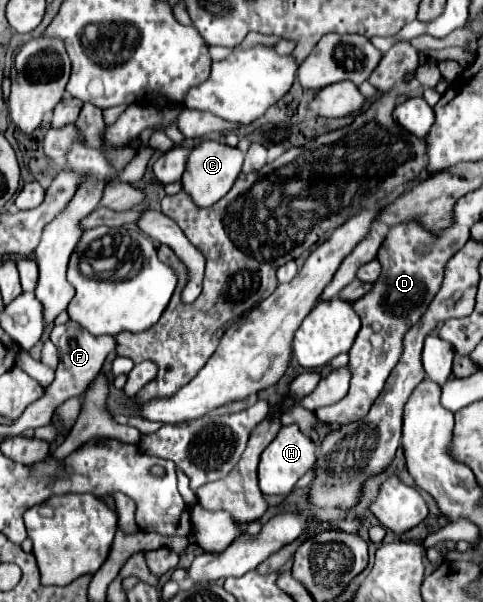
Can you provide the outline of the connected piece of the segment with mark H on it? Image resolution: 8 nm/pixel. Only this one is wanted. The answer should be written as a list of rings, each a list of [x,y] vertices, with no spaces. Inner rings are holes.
[[[285,425],[279,429],[277,437],[267,445],[259,461],[259,487],[265,495],[287,495],[293,485],[315,465],[315,443],[301,433],[297,425]]]

